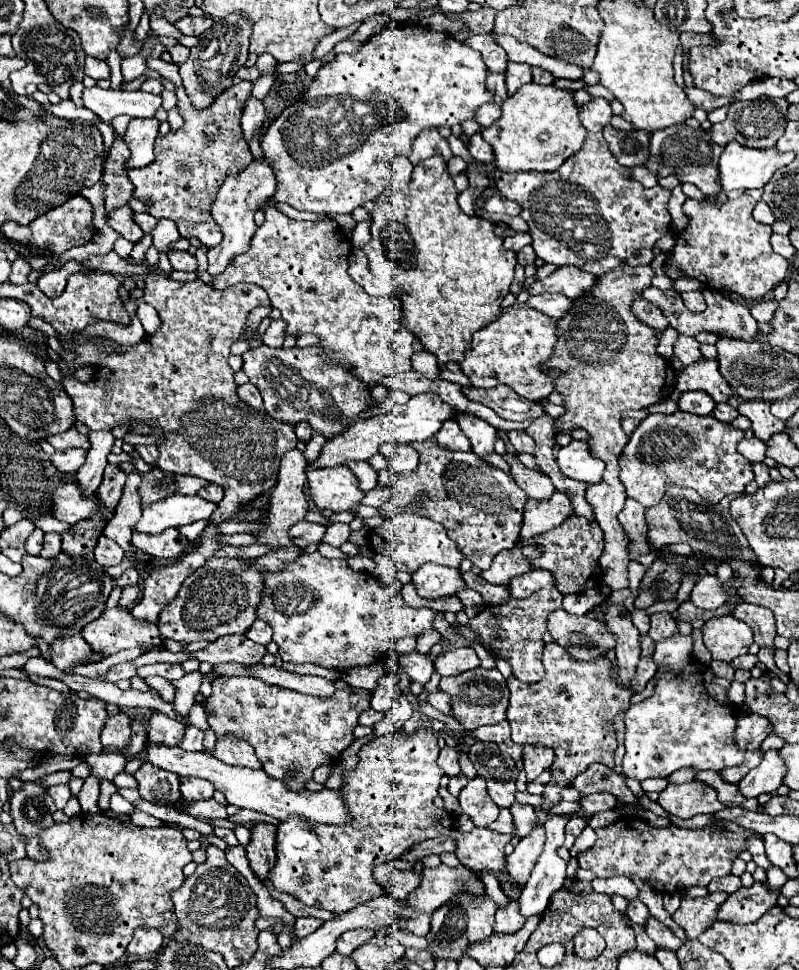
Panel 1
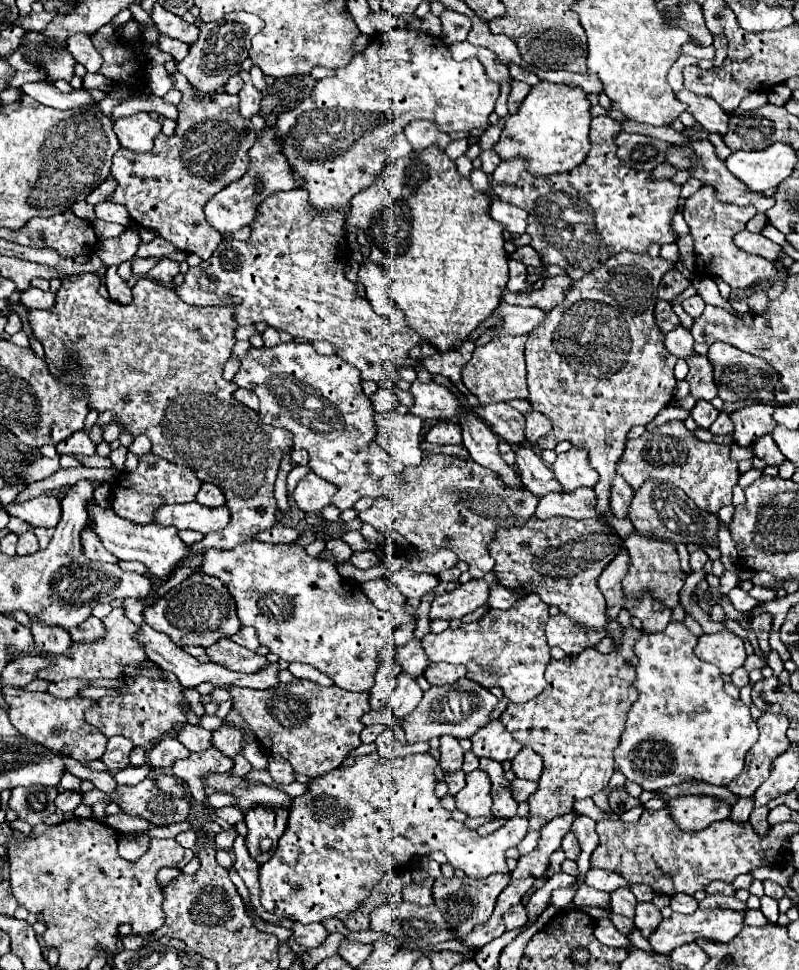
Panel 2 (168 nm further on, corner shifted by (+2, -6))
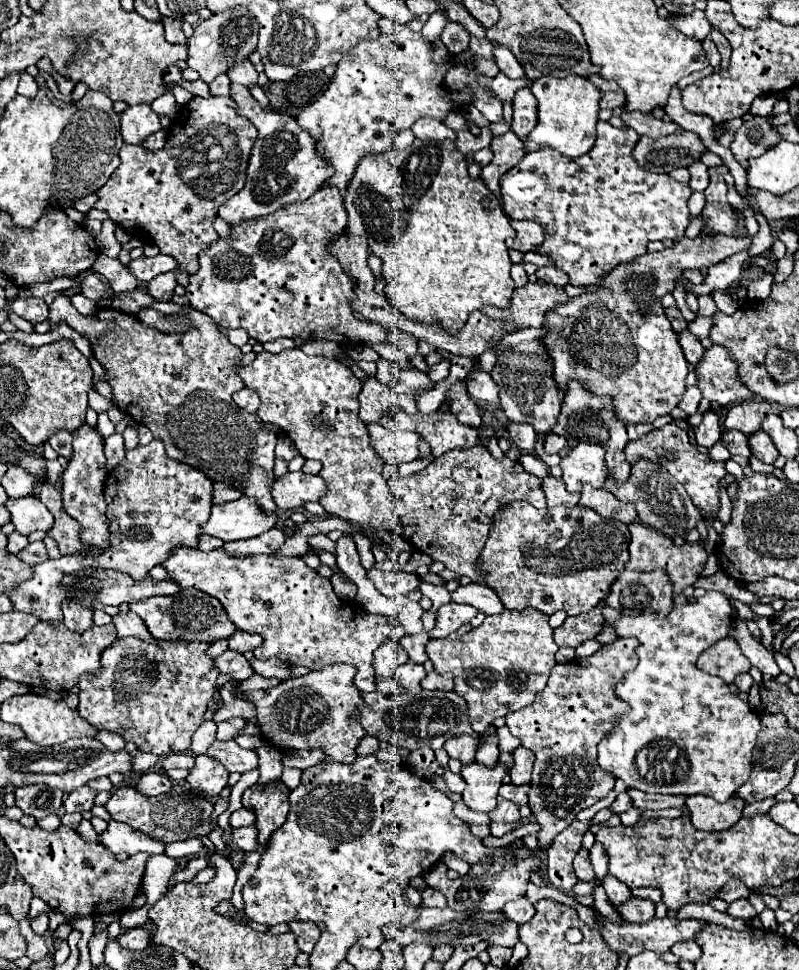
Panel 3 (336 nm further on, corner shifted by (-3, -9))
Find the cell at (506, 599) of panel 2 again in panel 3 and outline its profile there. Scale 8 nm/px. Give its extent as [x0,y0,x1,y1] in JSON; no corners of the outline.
[451,583,503,615]

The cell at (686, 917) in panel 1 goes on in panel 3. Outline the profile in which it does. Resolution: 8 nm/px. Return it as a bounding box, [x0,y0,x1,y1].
[727,899,757,921]

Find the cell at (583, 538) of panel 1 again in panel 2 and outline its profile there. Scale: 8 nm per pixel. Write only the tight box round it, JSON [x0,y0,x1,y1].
[490,516,624,648]

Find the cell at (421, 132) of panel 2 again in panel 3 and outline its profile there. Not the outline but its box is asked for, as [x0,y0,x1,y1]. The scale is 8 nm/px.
[413,117,455,141]

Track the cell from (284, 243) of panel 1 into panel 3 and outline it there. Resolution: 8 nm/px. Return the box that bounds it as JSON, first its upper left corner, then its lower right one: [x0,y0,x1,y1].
[185,185,417,357]

